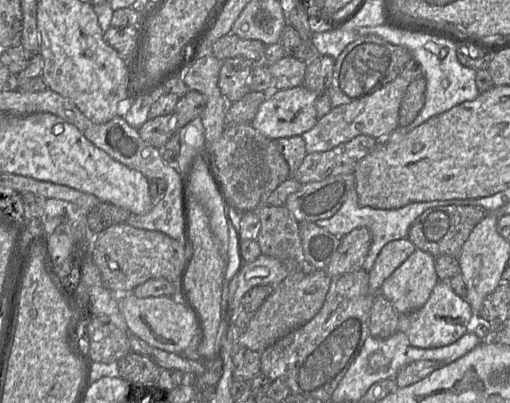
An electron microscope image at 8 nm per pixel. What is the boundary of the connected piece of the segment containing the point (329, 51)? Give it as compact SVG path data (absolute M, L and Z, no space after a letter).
M348 22L339 29L313 33L312 42L319 54L337 59L348 44L360 37L360 28L362 27L351 26L351 22Z

